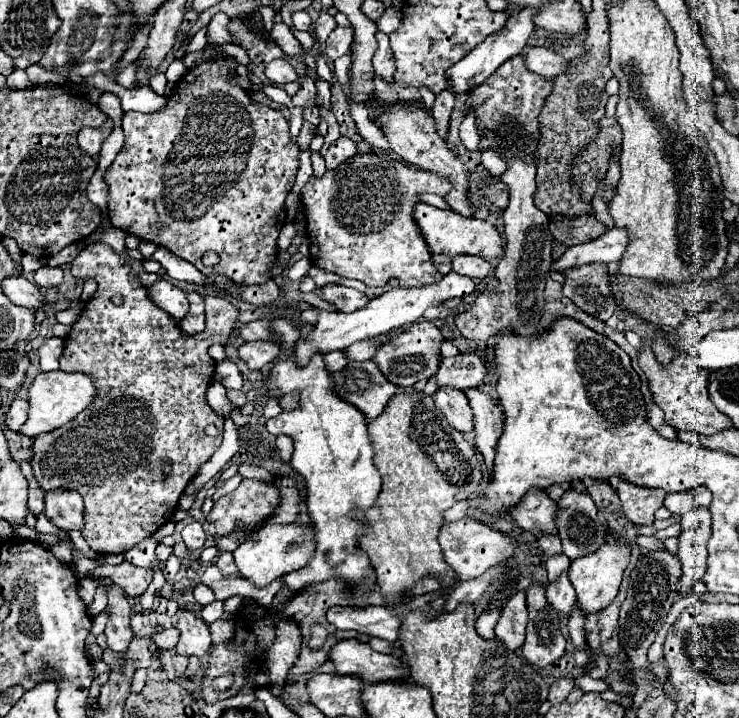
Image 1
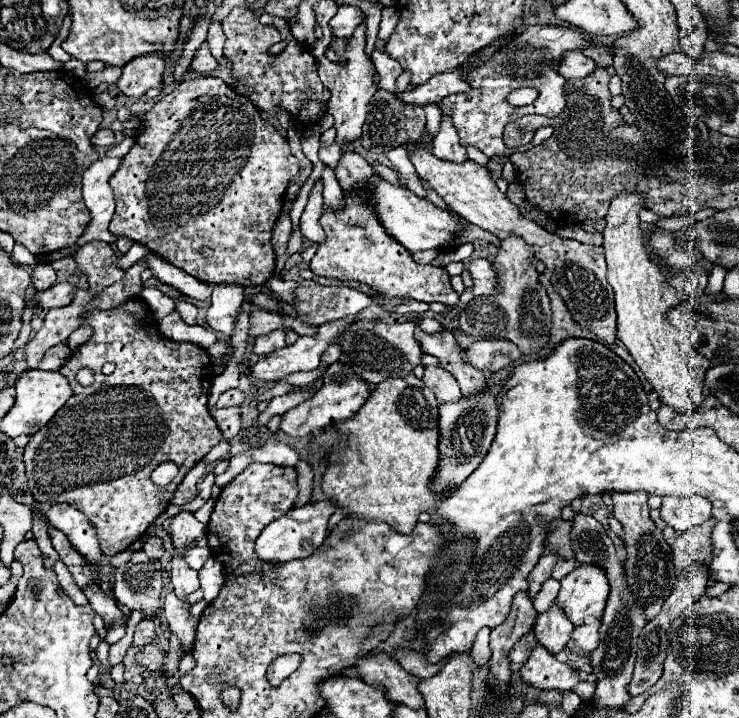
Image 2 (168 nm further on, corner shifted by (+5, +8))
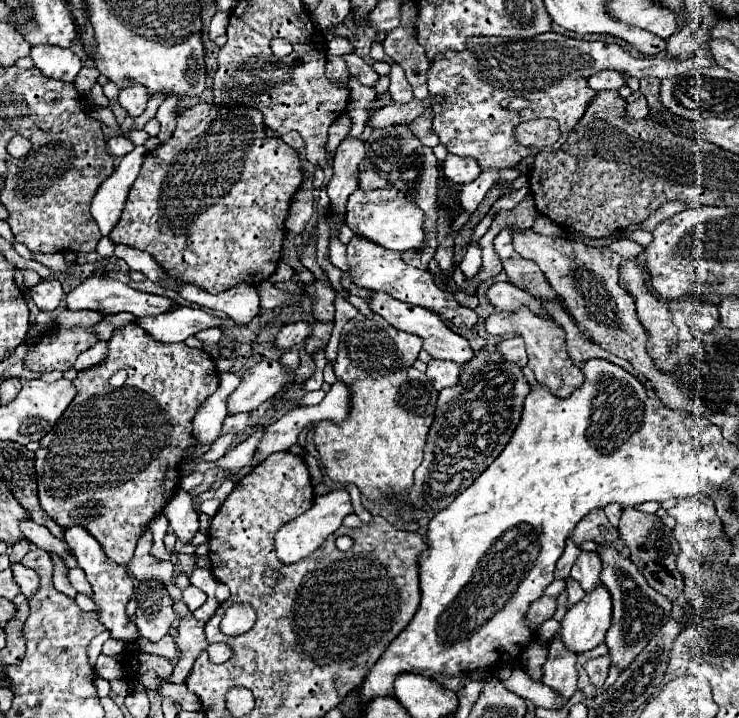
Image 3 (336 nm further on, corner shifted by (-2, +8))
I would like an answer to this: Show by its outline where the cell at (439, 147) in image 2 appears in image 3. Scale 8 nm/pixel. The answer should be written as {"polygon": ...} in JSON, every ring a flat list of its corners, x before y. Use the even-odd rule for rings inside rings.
{"polygon":[[447,154,441,166,443,166,443,176,459,186,473,182,481,174,481,168,473,158,461,158,455,154]]}

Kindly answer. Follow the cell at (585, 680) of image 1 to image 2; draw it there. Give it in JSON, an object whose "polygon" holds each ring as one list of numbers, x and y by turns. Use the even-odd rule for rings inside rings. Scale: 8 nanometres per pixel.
{"polygon":[[536,646,528,662,520,668,522,680,542,690,570,690,582,682,578,670,570,662,560,662,556,654,544,646]]}

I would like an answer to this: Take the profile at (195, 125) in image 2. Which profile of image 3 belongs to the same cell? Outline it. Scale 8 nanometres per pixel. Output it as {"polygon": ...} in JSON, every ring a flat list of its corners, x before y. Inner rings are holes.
{"polygon":[[197,104,191,110,185,110,183,114,179,114,177,118,177,130,175,134,157,150,149,152,145,156,145,162,141,166,141,174,137,176,135,184,129,190,129,198,125,202,121,220,117,222,117,226,111,230,109,238,113,244,125,244,129,248,137,248,143,250,147,254,151,254,163,268,163,272,175,280,179,286,185,284,195,284,211,294,219,294,223,290,233,288,235,284,241,282,249,282,249,284,261,284,265,280,269,280,269,276,273,274,279,256,281,256,281,242,283,242,283,234,285,234,285,218,289,212,289,204,291,204,291,196,295,194,295,190,301,186,303,182,303,170,301,170,301,160,297,156,297,152,283,144,281,138,271,138,265,134,265,126,263,126,263,116,259,110,255,108,225,108,225,106,215,106,215,104]]}

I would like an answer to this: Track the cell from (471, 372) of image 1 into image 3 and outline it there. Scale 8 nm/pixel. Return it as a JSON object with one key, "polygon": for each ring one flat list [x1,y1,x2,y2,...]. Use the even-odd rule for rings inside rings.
{"polygon":[[509,338,509,340,503,340,499,342,497,350,505,356,505,360,509,362,515,362,519,366,527,366,527,352,525,352,525,342,523,338]]}

